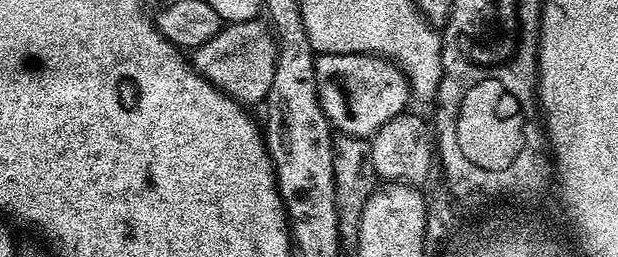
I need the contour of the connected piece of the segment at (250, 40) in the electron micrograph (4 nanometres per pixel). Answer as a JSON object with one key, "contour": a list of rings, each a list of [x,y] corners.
{"contour":[[[262,20],[237,21],[227,23],[220,28],[209,43],[197,47],[193,51],[193,67],[209,83],[213,83],[218,89],[222,89],[227,96],[239,102],[244,107],[252,107],[260,101],[266,102],[269,91],[273,87],[273,71],[277,63],[277,51],[279,46],[275,43],[275,34]]]}

